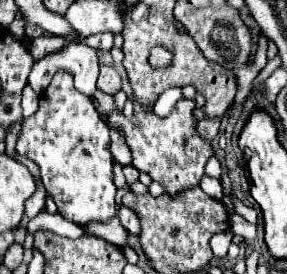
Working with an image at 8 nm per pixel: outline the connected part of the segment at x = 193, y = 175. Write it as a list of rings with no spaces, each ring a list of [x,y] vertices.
[[[96,90],[92,98],[101,118],[109,126],[119,126],[123,130],[129,150],[133,154],[133,166],[141,172],[149,172],[153,180],[165,186],[167,194],[173,196],[179,190],[193,188],[199,184],[199,180],[205,174],[203,166],[213,156],[213,148],[211,142],[205,142],[195,132],[195,118],[191,114],[195,108],[195,100],[183,98],[177,102],[177,106],[183,106],[183,114],[171,112],[167,118],[157,118],[151,110],[143,110],[139,114],[133,114],[133,118],[129,120],[123,116],[123,112],[117,110],[113,96]]]

